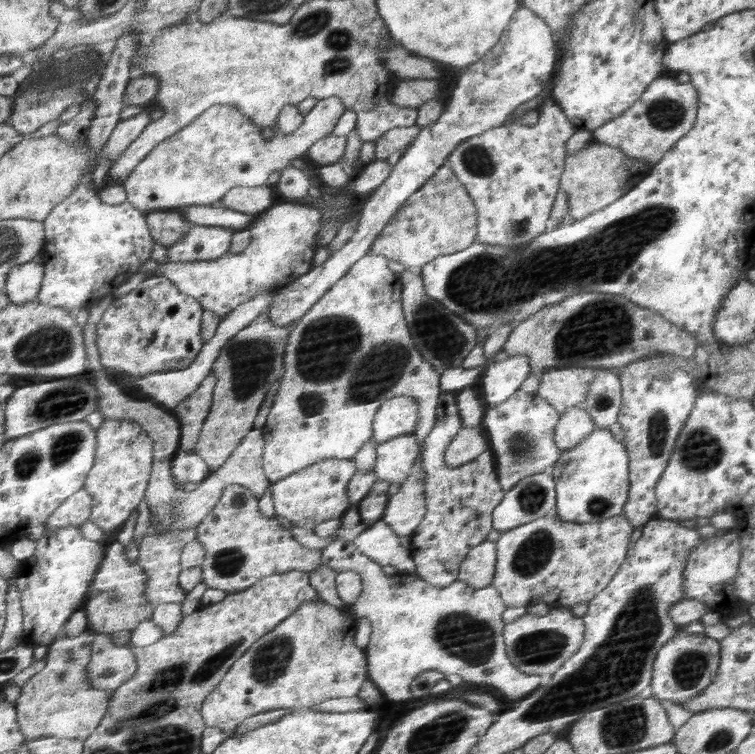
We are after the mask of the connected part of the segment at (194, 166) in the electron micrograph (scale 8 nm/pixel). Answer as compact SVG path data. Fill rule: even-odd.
M338 97L317 99L314 108L304 115L302 124L294 132L284 134L277 129L270 132L260 130L250 117L242 113L238 105L213 106L187 129L161 142L152 154L136 167L125 184L128 189L128 200L136 208L150 213L158 210L175 210L186 205L218 205L235 188L264 186L266 178L272 172L287 169L298 158L306 159L315 142L332 133L345 108L346 104Z

